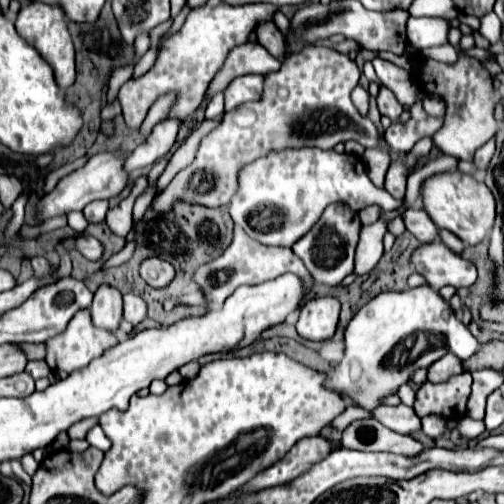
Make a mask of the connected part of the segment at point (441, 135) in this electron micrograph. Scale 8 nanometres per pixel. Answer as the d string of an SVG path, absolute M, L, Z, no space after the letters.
M458 49L456 63L442 63L430 57L418 61L418 85L422 91L438 95L446 103L444 127L432 137L446 155L454 155L462 161L472 161L474 151L482 147L498 131L498 121L494 119L494 107L502 101L500 93L494 93L494 83L488 69L474 57L468 57Z

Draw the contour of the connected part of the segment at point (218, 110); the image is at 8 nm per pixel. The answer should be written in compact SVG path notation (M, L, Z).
M223 92L216 94L216 97L210 101L210 105L207 106L205 111L206 119L217 118L225 112L224 110L224 95Z

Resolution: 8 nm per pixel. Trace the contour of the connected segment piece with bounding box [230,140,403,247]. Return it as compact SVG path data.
M354 140L344 145L346 153L332 149L286 149L286 153L270 153L270 157L244 165L238 171L238 189L230 201L234 223L264 245L292 247L312 229L330 203L346 203L354 211L362 211L372 203L385 211L401 207L403 199L394 199L385 189L378 189L366 175L361 157L365 148Z

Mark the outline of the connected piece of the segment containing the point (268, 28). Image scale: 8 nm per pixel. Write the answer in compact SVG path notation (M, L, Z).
M264 21L262 25L258 25L258 29L254 29L258 43L264 45L274 57L284 59L286 57L286 43L284 37L280 33L280 29L272 23L272 21Z

